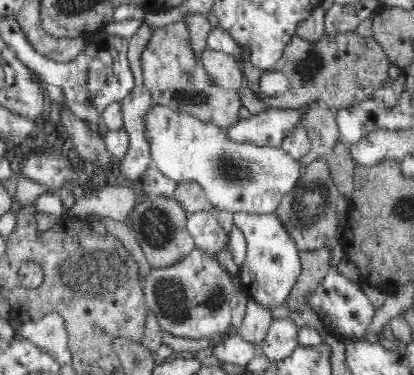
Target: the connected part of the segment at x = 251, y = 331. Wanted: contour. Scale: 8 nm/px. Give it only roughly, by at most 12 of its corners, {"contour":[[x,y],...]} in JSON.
{"contour":[[250,299],[238,334],[260,350],[272,323],[269,309]]}

